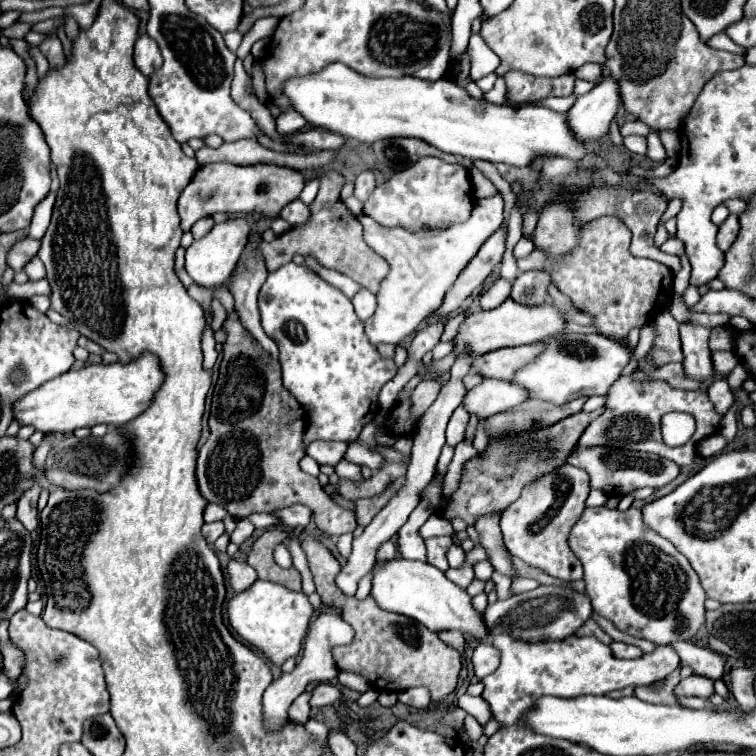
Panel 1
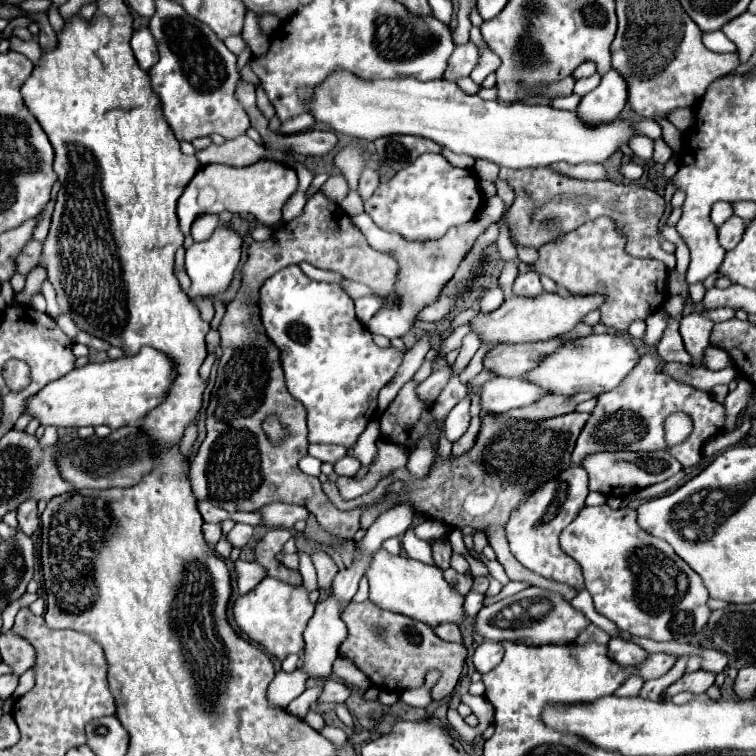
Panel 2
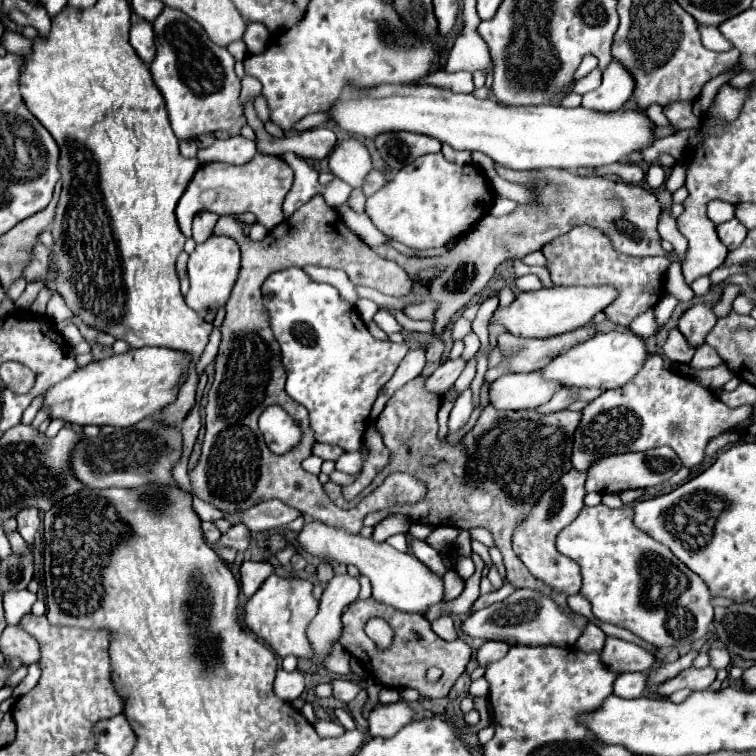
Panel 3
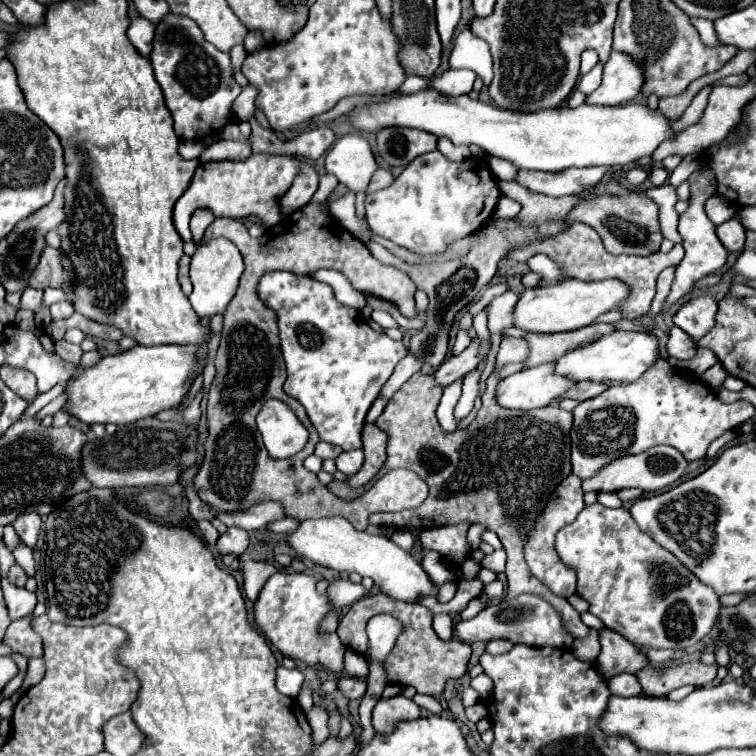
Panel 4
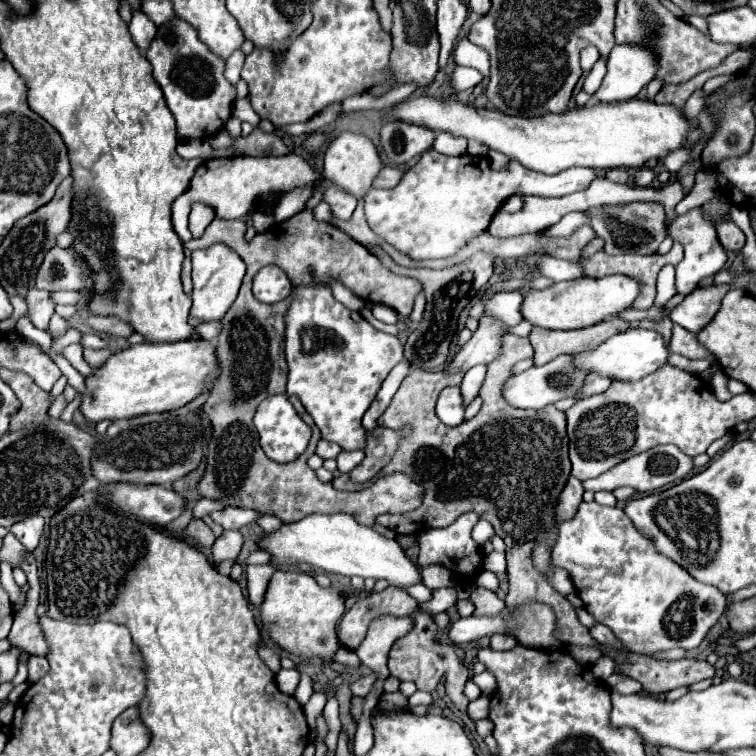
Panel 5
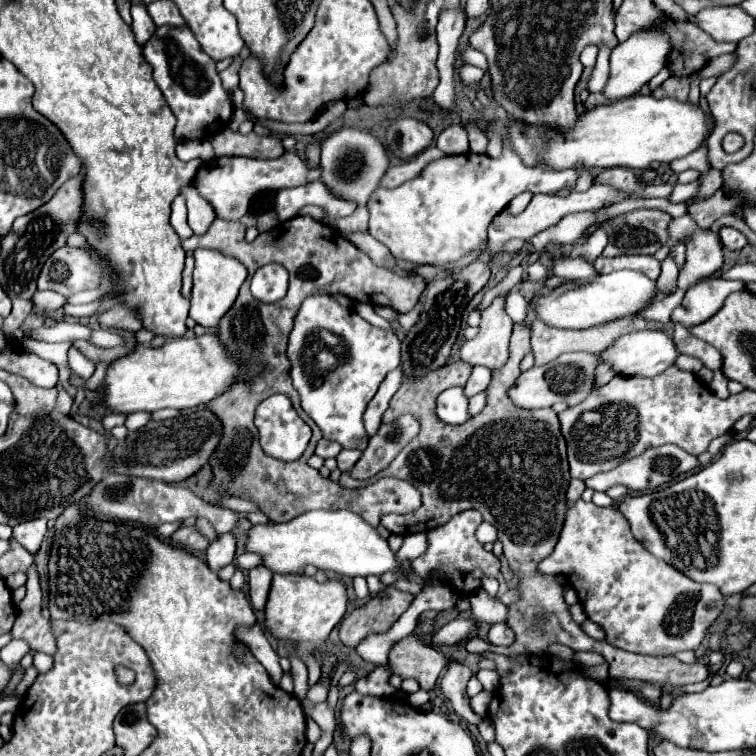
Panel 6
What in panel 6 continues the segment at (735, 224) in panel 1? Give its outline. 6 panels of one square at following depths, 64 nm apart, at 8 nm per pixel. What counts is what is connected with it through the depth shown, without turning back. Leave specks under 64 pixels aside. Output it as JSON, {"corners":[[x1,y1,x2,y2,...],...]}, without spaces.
{"corners":[[720,228,720,240,728,250,742,250,748,240,744,238,744,234,740,234,736,228]]}

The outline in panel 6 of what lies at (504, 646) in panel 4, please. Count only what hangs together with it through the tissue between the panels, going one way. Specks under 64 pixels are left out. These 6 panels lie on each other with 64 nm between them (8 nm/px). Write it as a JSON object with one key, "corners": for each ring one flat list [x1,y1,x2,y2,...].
{"corners":[[498,622,498,624,490,626,488,640,490,640,492,646,510,646,514,642,514,632,512,632,512,628,508,624]]}

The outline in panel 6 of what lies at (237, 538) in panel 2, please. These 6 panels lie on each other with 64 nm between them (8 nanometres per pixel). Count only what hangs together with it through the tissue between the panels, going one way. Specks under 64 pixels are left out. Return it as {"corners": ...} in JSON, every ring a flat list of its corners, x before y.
{"corners":[[230,532,218,536,214,542,210,542,210,546,206,550,208,568,218,572,220,568,224,568,226,564,230,564,234,560,234,552,236,552,236,538]]}

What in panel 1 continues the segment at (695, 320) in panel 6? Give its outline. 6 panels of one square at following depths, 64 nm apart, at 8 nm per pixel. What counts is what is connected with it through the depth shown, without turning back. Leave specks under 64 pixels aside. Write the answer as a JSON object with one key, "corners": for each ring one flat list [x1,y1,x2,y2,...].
{"corners":[[696,322,680,324,680,338,682,338,682,352,684,352,684,370,690,378,708,380,714,374,708,338,712,328,700,326]]}

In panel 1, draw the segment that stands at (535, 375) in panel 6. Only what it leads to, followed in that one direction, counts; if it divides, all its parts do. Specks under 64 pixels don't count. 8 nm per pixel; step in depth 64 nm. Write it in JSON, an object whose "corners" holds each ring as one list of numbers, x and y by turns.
{"corners":[[486,378,482,384,466,392,462,404,470,414,476,414,478,418,488,418,492,414,504,412,506,408,514,408,528,398,528,390,520,388,516,382]]}

